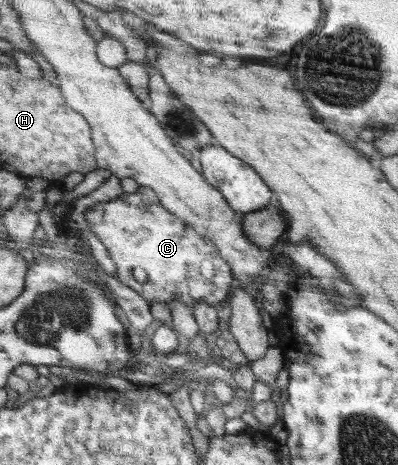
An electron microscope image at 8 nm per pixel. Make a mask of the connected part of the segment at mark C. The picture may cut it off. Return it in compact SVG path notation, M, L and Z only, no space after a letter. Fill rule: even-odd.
M140 185L136 193L124 192L118 199L96 205L86 213L85 219L94 235L104 243L113 261L117 263L119 271L117 280L138 292L149 303L158 301L166 304L177 299L188 307L193 307L199 301L216 307L216 303L224 302L228 297L230 291L226 289L230 287L232 277L228 265L218 257L217 246L187 226L181 218L169 213L161 205L157 194L149 187ZM137 268L142 268L146 272L144 283L139 283L134 278L133 271Z

